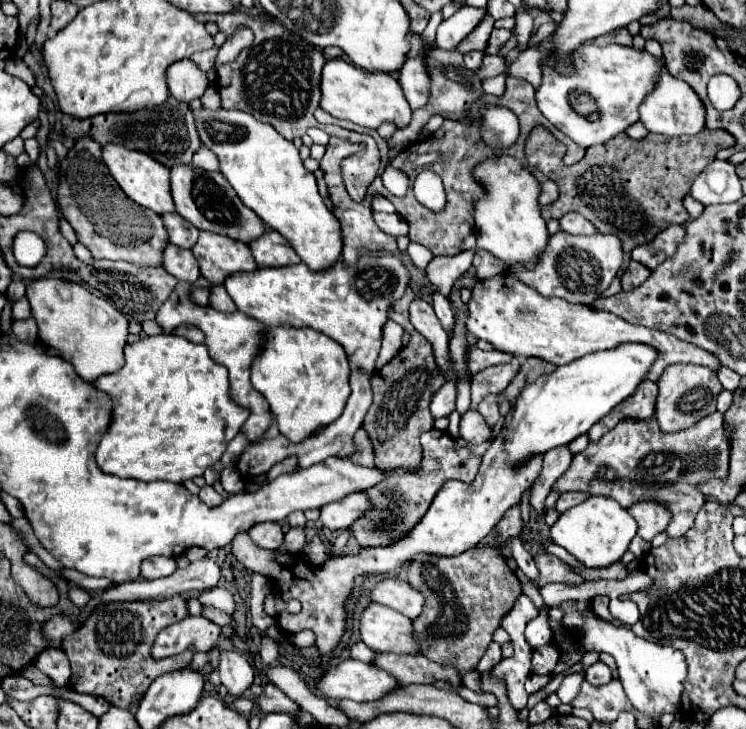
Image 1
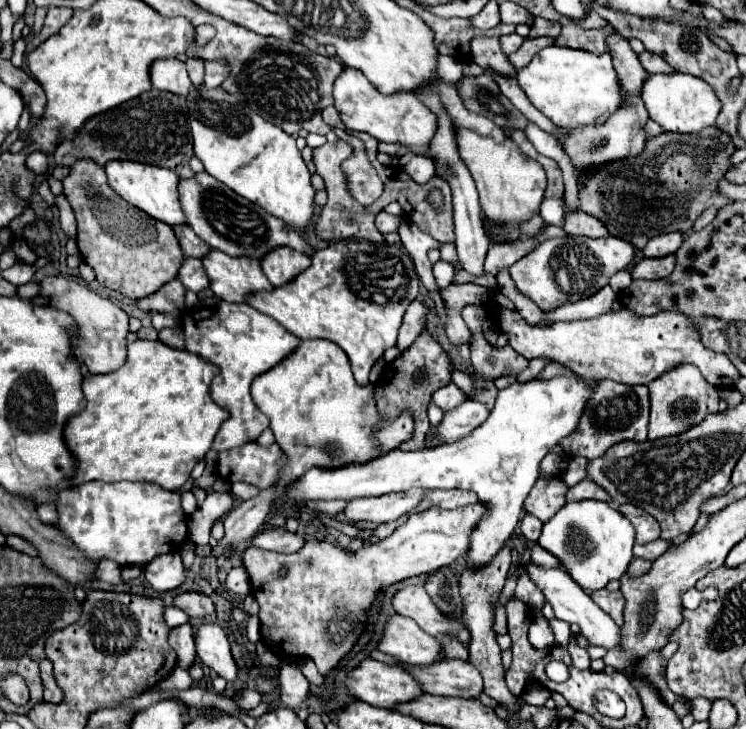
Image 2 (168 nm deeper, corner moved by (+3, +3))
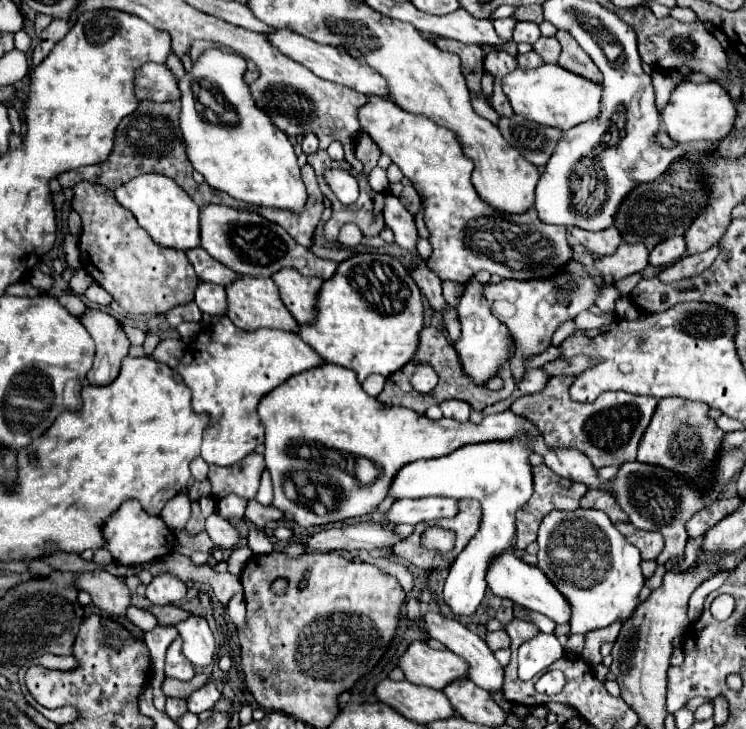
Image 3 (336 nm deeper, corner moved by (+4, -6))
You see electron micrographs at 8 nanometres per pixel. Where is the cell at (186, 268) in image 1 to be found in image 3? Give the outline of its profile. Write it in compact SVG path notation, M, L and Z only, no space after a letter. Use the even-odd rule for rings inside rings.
M201 280L195 288L195 304L201 312L225 314L225 288Z

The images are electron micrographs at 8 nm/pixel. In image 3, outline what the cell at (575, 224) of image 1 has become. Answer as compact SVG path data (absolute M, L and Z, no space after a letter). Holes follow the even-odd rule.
M571 228L573 238L583 244L585 248L589 248L591 252L603 256L603 254L611 254L615 252L615 248L621 244L621 236L617 232L617 228L605 228L601 232L591 232L591 230L583 230L583 228Z

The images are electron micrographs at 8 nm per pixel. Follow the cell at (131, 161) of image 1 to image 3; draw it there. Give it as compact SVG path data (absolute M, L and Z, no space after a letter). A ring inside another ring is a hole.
M161 174L135 176L133 180L121 184L115 190L115 198L123 208L133 212L139 226L157 244L167 248L177 248L177 250L189 250L199 246L199 224L197 224L199 206L169 176L161 176Z

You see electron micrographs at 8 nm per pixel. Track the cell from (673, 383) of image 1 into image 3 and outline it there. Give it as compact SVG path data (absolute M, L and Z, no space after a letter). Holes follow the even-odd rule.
M679 396L661 398L651 424L645 430L645 436L639 446L639 462L653 462L663 468L673 470L677 476L697 476L697 470L713 462L713 452L721 442L723 430L717 428L715 420L709 418L709 406L703 402L691 402Z

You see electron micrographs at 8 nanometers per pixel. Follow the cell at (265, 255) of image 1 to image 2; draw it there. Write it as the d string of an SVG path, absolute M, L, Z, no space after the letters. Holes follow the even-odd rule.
M278 247L272 253L268 253L260 261L260 265L274 287L284 287L290 279L294 279L294 275L298 275L298 271L310 267L310 261L310 257L290 247Z

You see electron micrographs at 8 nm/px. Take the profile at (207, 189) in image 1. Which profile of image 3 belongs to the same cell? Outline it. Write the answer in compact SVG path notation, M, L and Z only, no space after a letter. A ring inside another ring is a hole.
M205 204L199 208L199 226L201 226L201 248L209 252L215 260L233 268L237 274L247 276L271 276L279 268L293 266L305 276L319 276L327 280L337 270L337 262L315 256L309 248L297 244L279 224L265 220L255 210L239 210L223 204Z

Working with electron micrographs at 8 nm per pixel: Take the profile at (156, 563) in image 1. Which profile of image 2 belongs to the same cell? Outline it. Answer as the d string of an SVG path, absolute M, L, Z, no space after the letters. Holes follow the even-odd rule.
M180 553L158 555L158 559L152 559L144 567L144 577L150 583L150 587L158 593L178 589L186 579L186 571L184 571Z

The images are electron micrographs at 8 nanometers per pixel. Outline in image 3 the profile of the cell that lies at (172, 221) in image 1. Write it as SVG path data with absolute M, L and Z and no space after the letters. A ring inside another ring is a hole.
M191 248L185 254L187 254L189 262L193 264L197 276L201 280L209 280L213 284L221 284L223 286L223 284L229 284L229 280L235 280L235 276L237 276L231 268L227 268L221 262L213 260L203 248Z

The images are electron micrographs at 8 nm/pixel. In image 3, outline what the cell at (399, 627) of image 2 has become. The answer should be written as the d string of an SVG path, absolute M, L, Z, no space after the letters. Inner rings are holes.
M419 640L409 644L397 666L403 670L409 682L433 690L443 690L449 680L457 680L467 674L467 664L451 650L435 650L427 642Z

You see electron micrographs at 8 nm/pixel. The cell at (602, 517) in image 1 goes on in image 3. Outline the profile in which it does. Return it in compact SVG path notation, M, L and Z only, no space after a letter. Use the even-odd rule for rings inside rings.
M577 508L573 512L551 512L539 526L539 568L545 576L557 586L557 590L571 602L571 634L585 634L589 630L597 630L609 626L615 620L627 620L637 608L637 594L643 588L643 574L639 568L639 548L629 544L625 536L613 526L609 516L601 510L583 510Z

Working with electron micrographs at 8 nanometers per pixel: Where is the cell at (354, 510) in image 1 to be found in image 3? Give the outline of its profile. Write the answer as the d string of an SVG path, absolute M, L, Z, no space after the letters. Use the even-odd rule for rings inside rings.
M419 498L419 500L395 500L385 512L385 524L419 524L437 518L449 518L457 514L455 498Z

